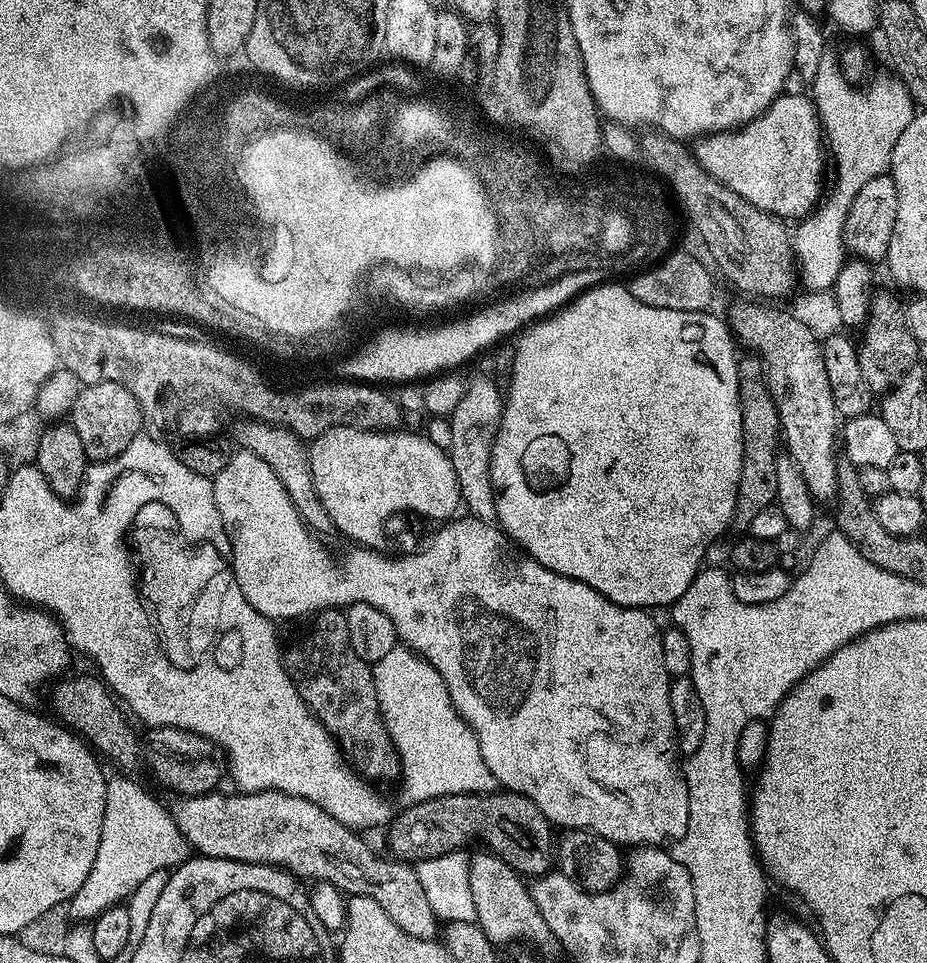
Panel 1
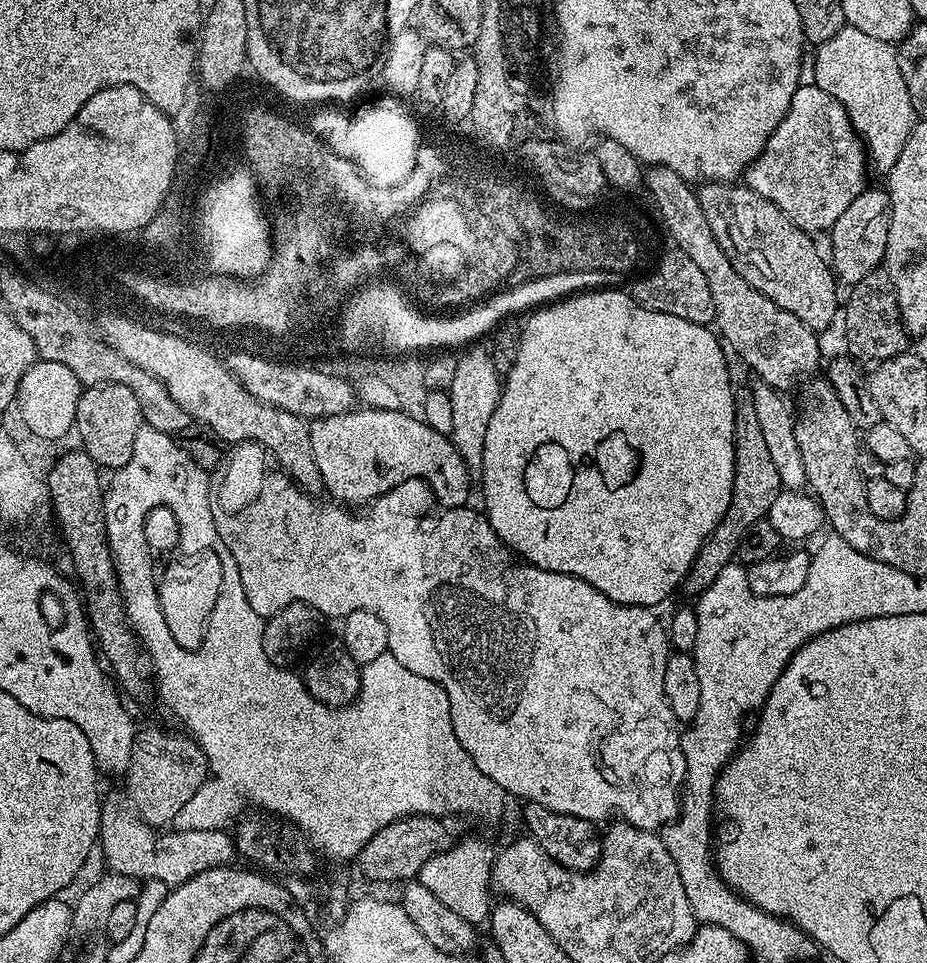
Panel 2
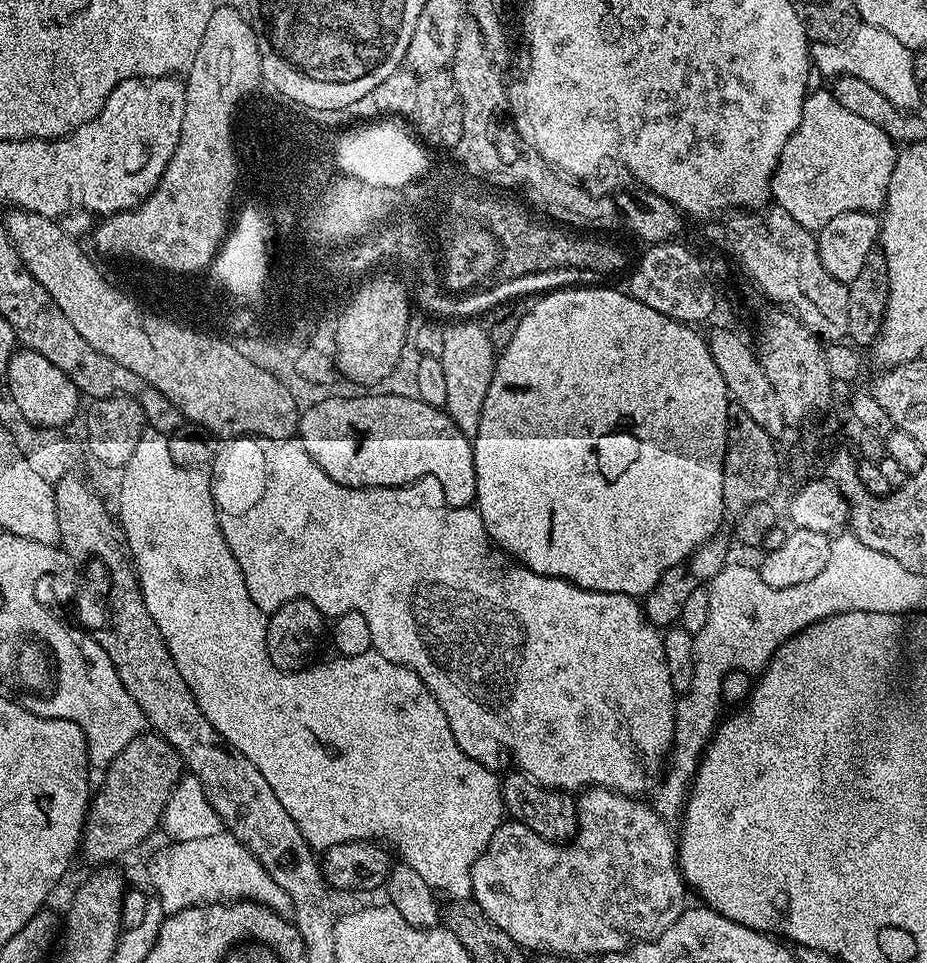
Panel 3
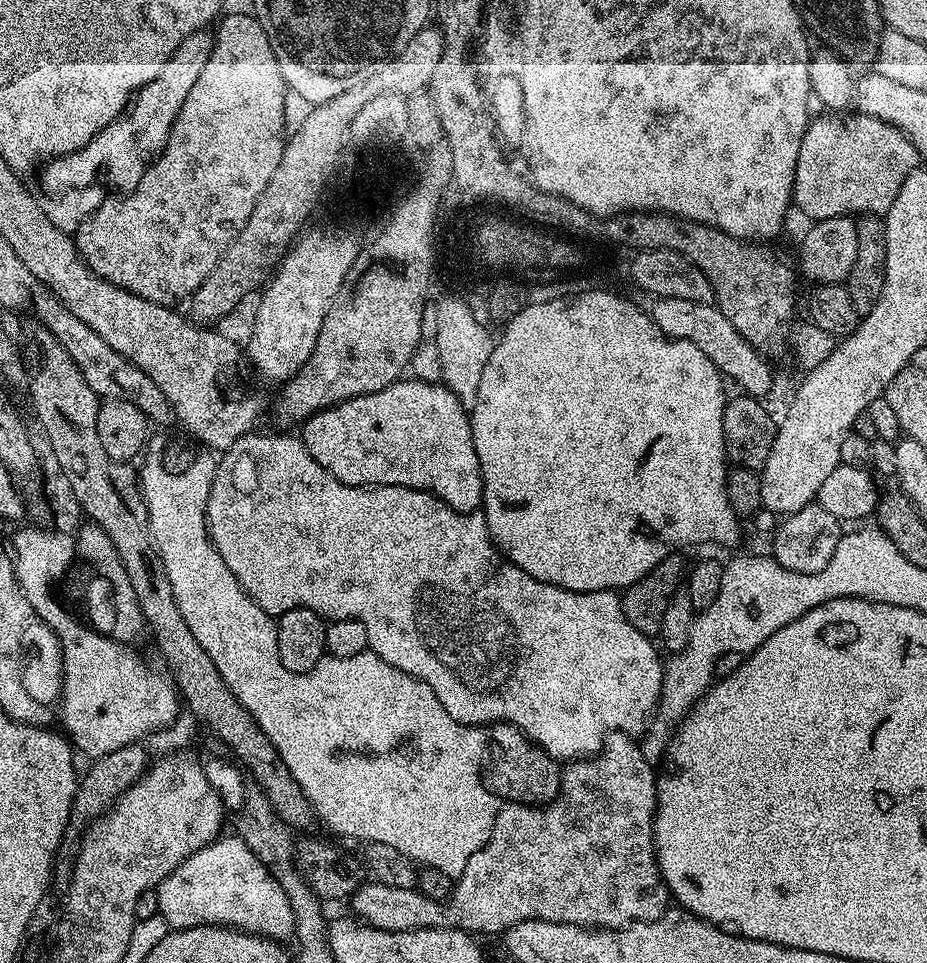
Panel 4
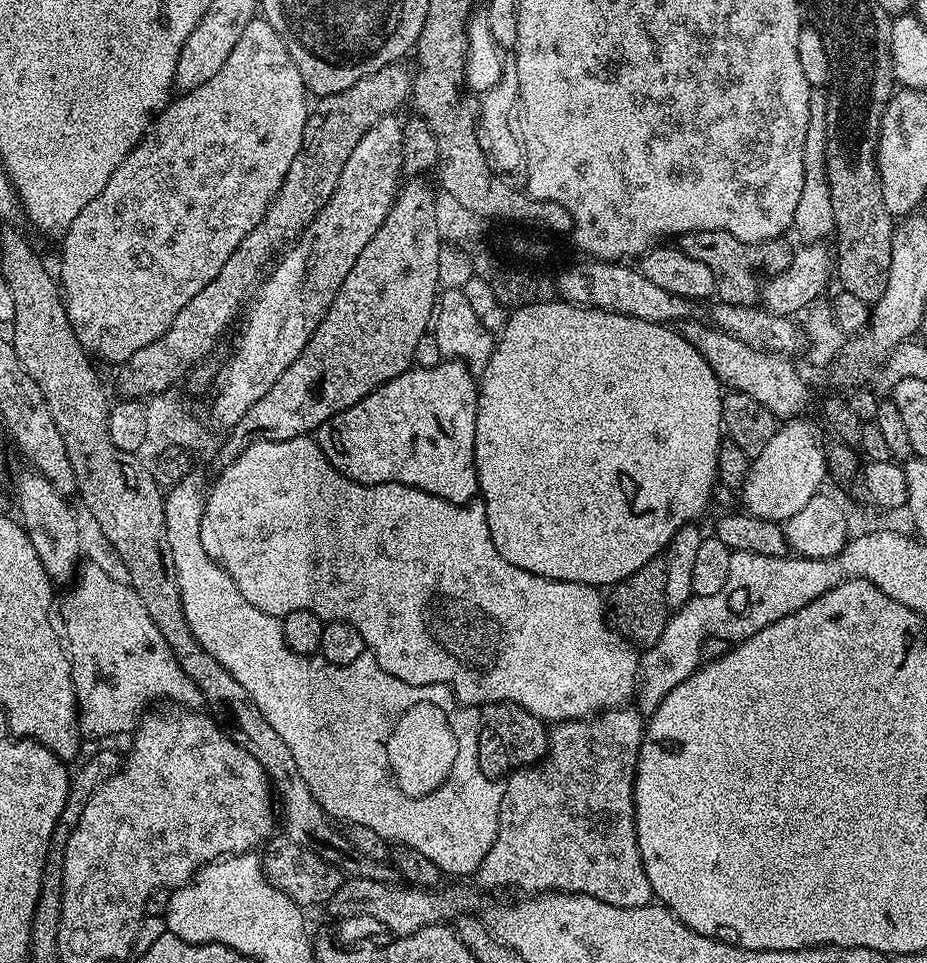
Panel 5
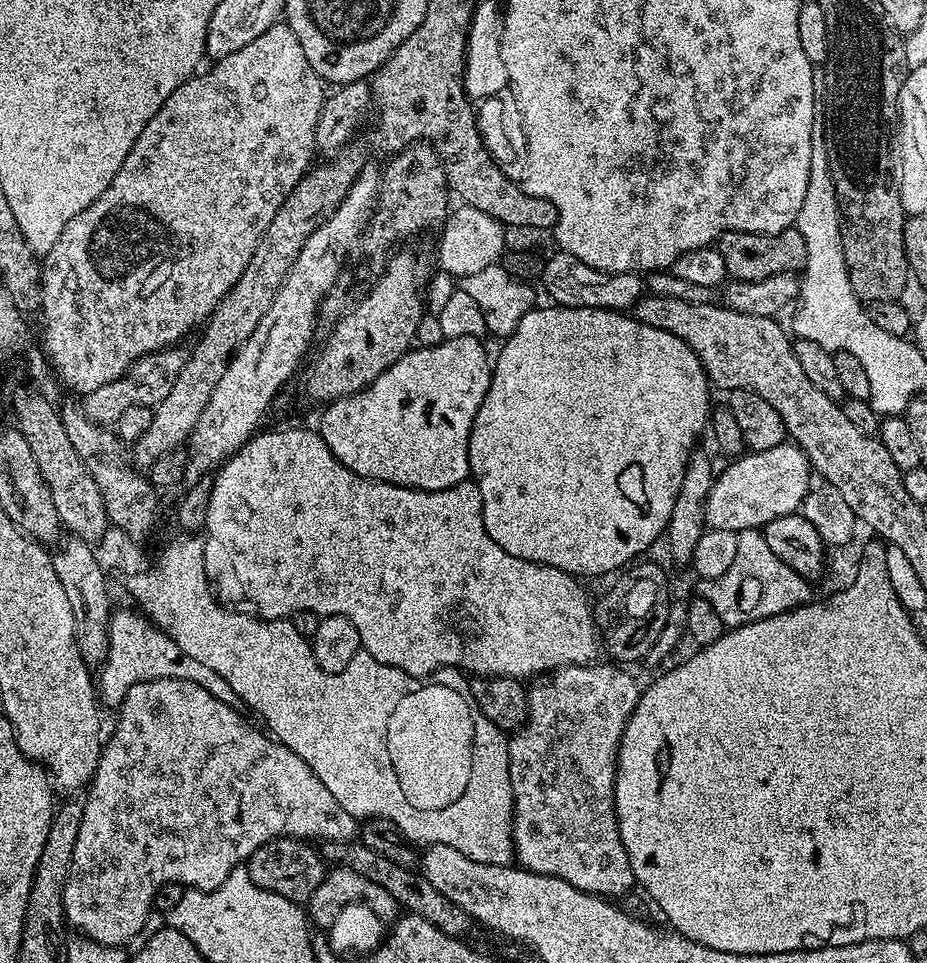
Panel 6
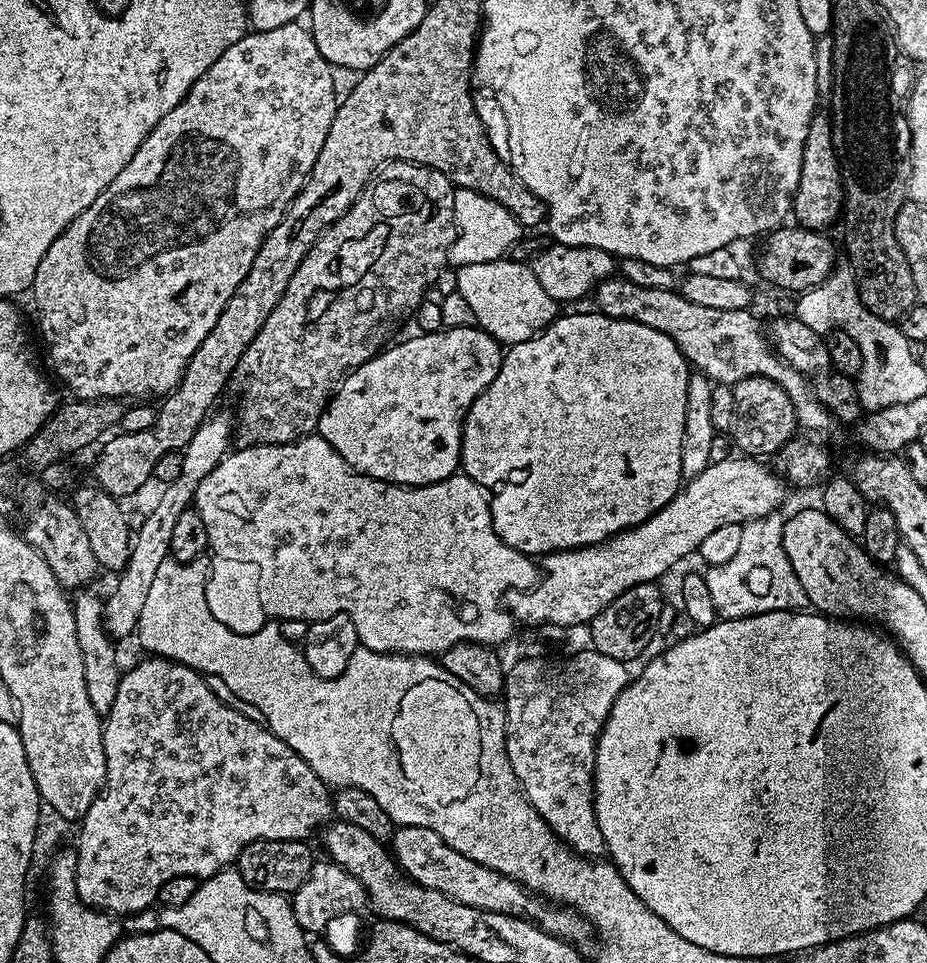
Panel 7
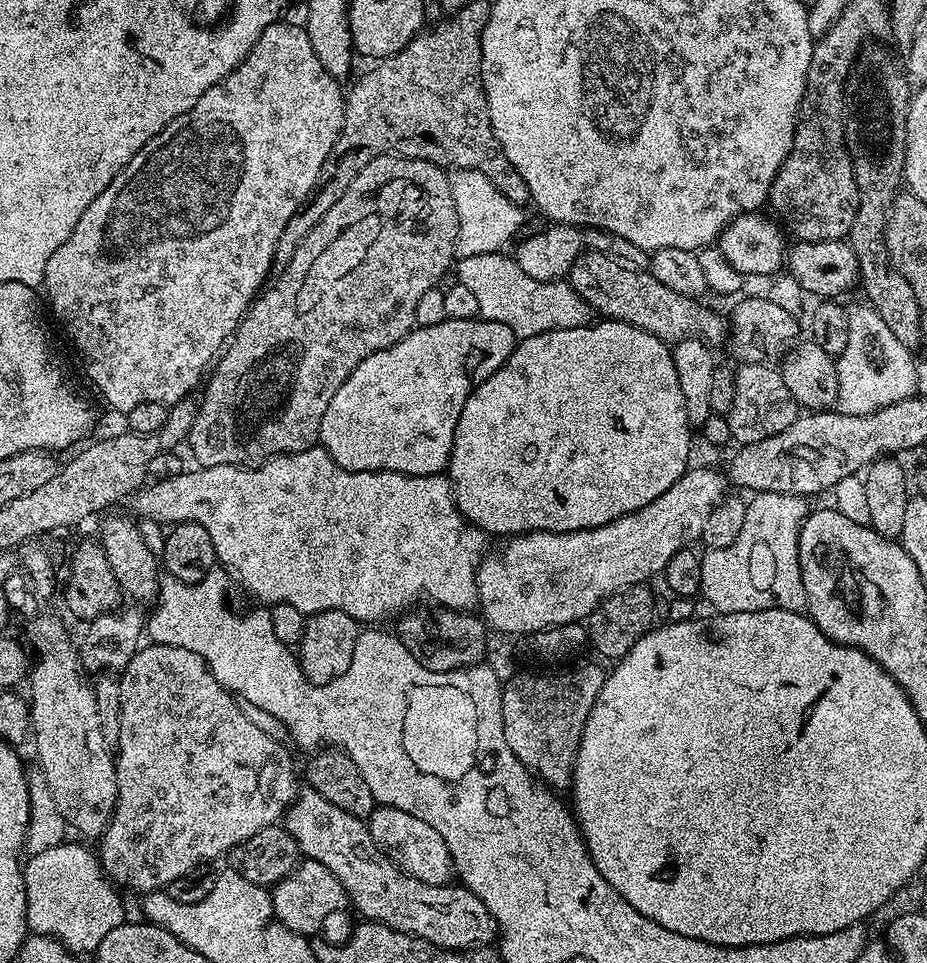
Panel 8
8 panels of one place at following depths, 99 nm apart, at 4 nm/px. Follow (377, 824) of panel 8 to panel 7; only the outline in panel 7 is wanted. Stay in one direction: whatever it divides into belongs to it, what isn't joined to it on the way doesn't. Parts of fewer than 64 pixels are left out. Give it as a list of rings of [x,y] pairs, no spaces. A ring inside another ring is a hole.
[[[422,826],[397,827],[392,833],[390,851],[405,876],[430,890],[438,890],[454,898],[454,902],[478,906],[482,910],[494,910],[498,914],[522,916],[525,920],[539,924],[548,935],[558,936],[567,942],[579,942],[578,940],[590,932],[584,917],[572,909],[553,906],[502,873],[474,862],[474,858],[466,858],[466,854],[458,854],[458,850],[454,850],[454,846],[434,834],[434,830]]]

